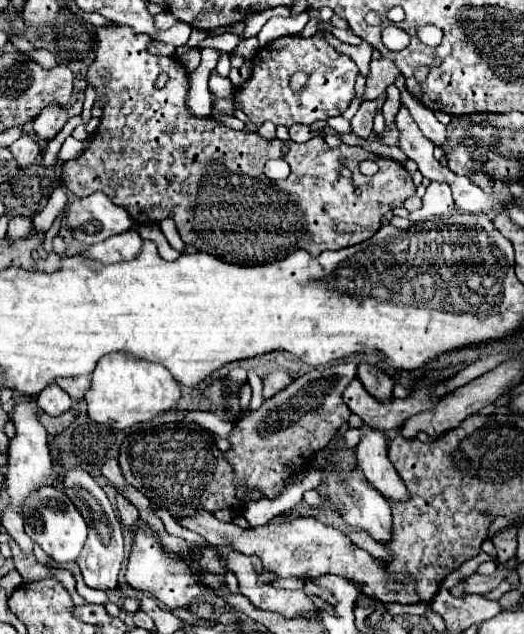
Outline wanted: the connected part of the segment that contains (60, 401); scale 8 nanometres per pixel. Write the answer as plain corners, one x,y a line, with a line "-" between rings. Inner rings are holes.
52,383
46,389
42,389
42,393
36,397
38,407
48,413
48,415
60,415
64,411
68,411
72,407
72,399
68,397
68,393
64,393
64,389
60,389
60,385

